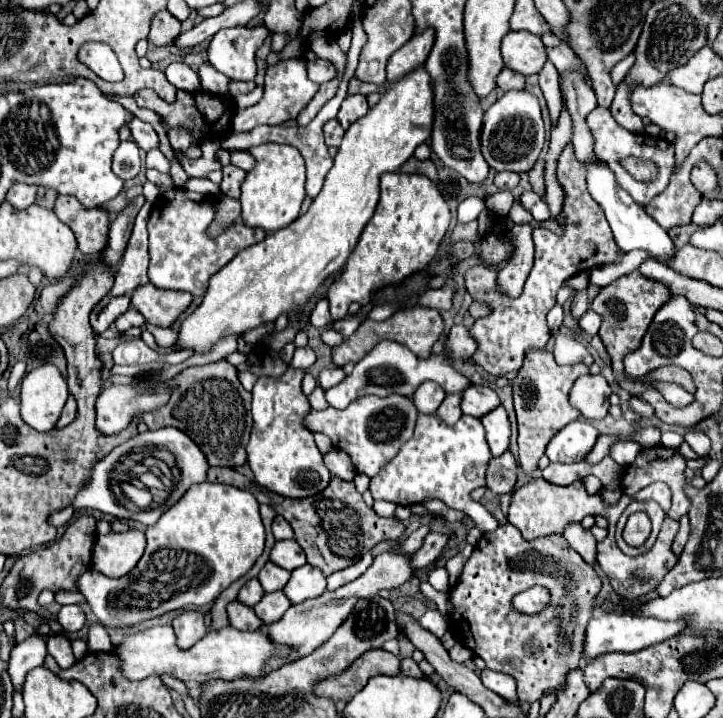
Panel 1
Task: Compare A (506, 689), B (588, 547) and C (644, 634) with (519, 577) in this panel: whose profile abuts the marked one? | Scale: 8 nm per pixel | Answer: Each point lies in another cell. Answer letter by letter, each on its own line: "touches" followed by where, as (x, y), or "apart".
A: touches (508, 675)
B: touches (575, 550)
C: touches (585, 633)

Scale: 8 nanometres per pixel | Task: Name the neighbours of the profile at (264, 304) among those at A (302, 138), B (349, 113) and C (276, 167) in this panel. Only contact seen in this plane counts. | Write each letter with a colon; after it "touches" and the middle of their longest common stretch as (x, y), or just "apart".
A: touches (324, 179)
B: touches (356, 120)
C: touches (284, 226)

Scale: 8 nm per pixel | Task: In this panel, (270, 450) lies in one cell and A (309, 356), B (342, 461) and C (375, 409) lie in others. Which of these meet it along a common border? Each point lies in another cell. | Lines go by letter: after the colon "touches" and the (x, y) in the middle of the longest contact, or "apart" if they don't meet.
A: touches (297, 367)
B: touches (327, 465)
C: touches (303, 425)

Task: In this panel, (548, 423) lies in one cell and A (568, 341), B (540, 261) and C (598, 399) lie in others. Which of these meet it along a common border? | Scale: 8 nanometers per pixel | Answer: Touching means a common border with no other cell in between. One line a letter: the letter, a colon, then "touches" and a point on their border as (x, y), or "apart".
A: touches (567, 364)
B: touches (525, 353)
C: touches (569, 395)

